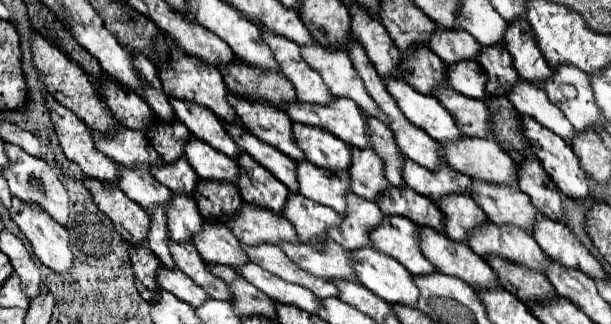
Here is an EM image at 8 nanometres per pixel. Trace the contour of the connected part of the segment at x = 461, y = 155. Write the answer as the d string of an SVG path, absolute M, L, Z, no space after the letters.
M463 137L457 143L443 147L443 155L455 171L469 175L471 179L517 187L517 165L493 139Z

